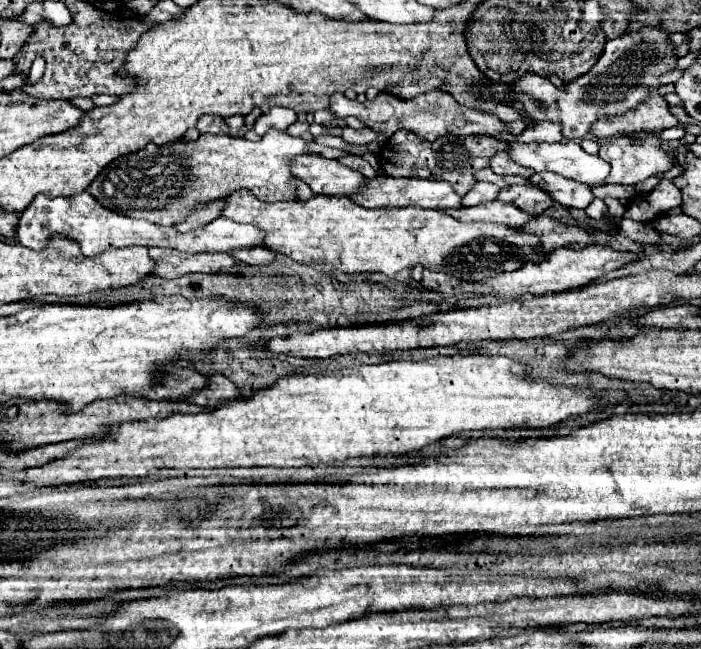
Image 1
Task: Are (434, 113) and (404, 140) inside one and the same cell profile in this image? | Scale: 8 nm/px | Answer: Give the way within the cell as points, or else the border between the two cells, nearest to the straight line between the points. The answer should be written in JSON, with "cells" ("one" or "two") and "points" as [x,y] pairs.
{"cells":"two","points":[[388,137],[391,137],[400,129],[410,130],[419,138],[428,141],[435,141],[437,138],[446,137],[446,135],[454,137],[485,135]]}

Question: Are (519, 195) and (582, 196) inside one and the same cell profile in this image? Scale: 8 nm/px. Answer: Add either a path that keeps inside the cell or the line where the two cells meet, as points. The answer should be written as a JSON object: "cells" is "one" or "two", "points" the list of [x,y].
{"cells":"two","points":[[530,183],[532,185],[540,186],[540,189],[545,189],[546,193],[551,194],[552,201],[555,201],[556,203]]}

